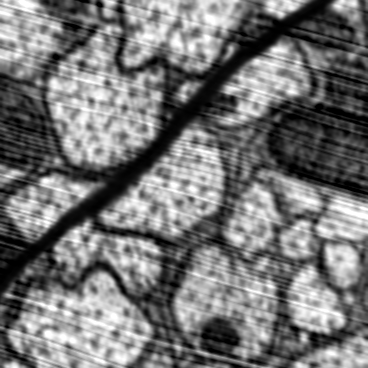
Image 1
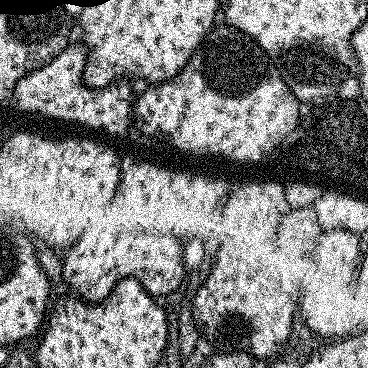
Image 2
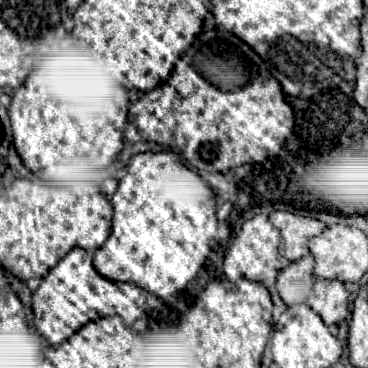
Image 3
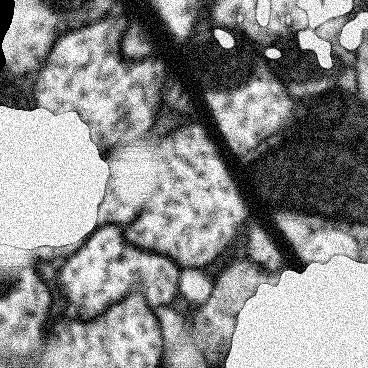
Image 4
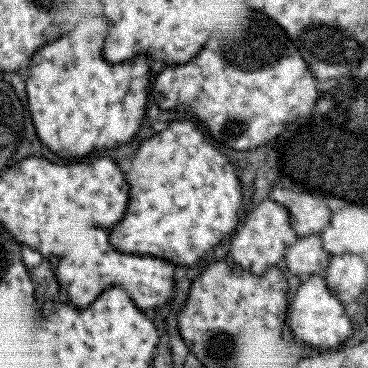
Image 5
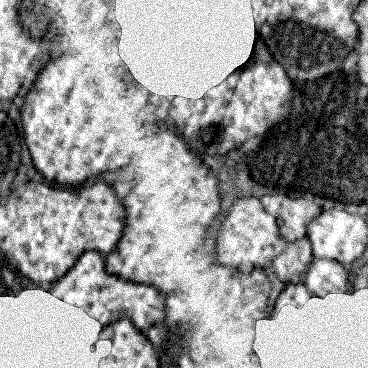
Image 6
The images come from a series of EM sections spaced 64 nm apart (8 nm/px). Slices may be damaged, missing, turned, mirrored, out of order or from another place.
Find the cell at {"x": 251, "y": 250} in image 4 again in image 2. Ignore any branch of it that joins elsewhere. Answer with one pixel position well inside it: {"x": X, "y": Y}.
{"x": 259, "y": 206}

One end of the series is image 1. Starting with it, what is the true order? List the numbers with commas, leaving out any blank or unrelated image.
1, 5, 2, 4, 6, 3

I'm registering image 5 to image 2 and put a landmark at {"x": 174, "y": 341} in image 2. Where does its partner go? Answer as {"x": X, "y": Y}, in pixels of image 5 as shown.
{"x": 161, "y": 354}

